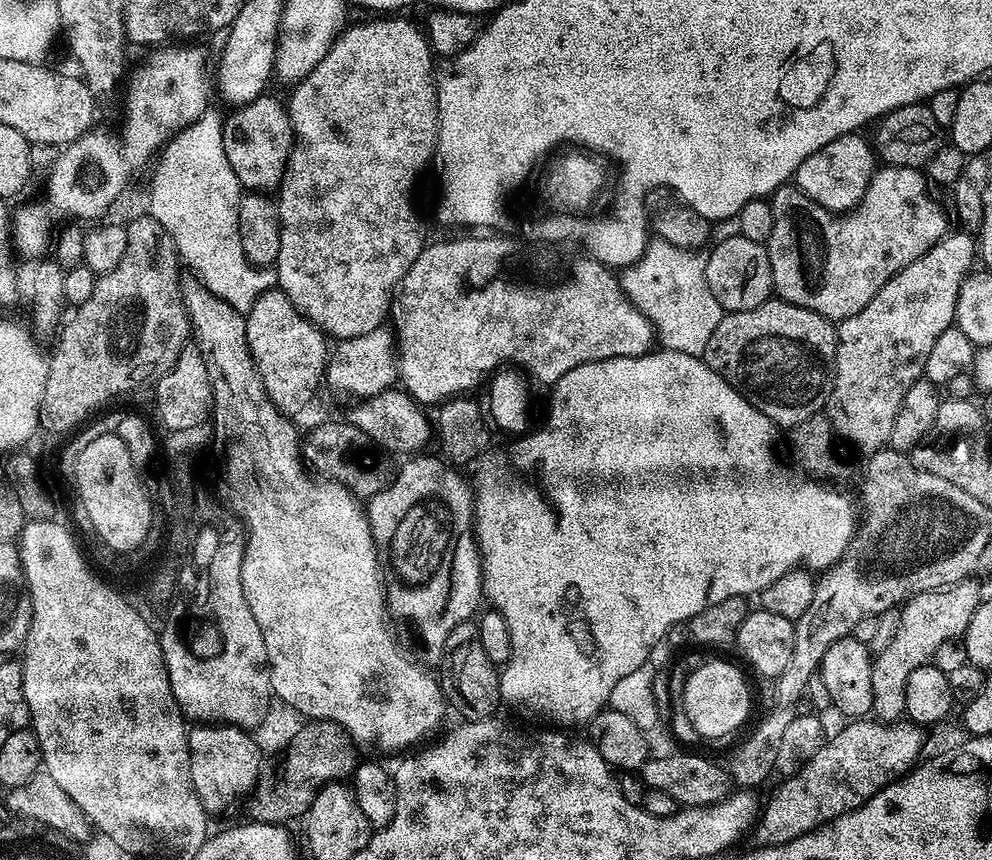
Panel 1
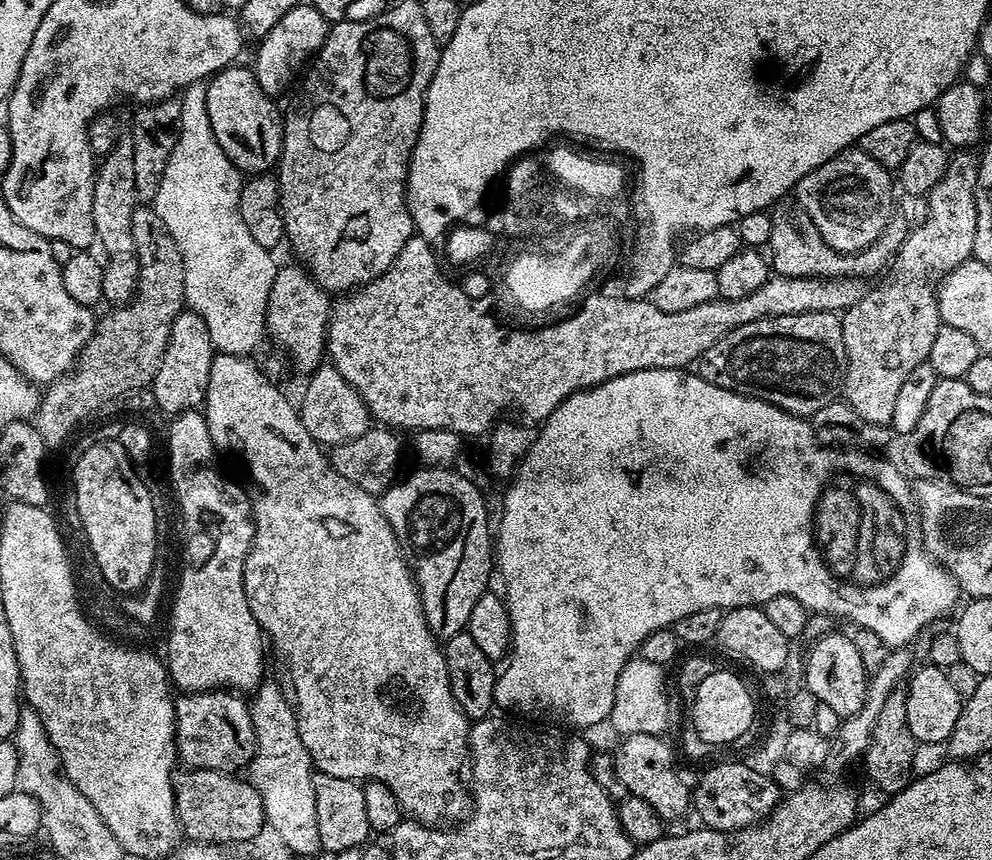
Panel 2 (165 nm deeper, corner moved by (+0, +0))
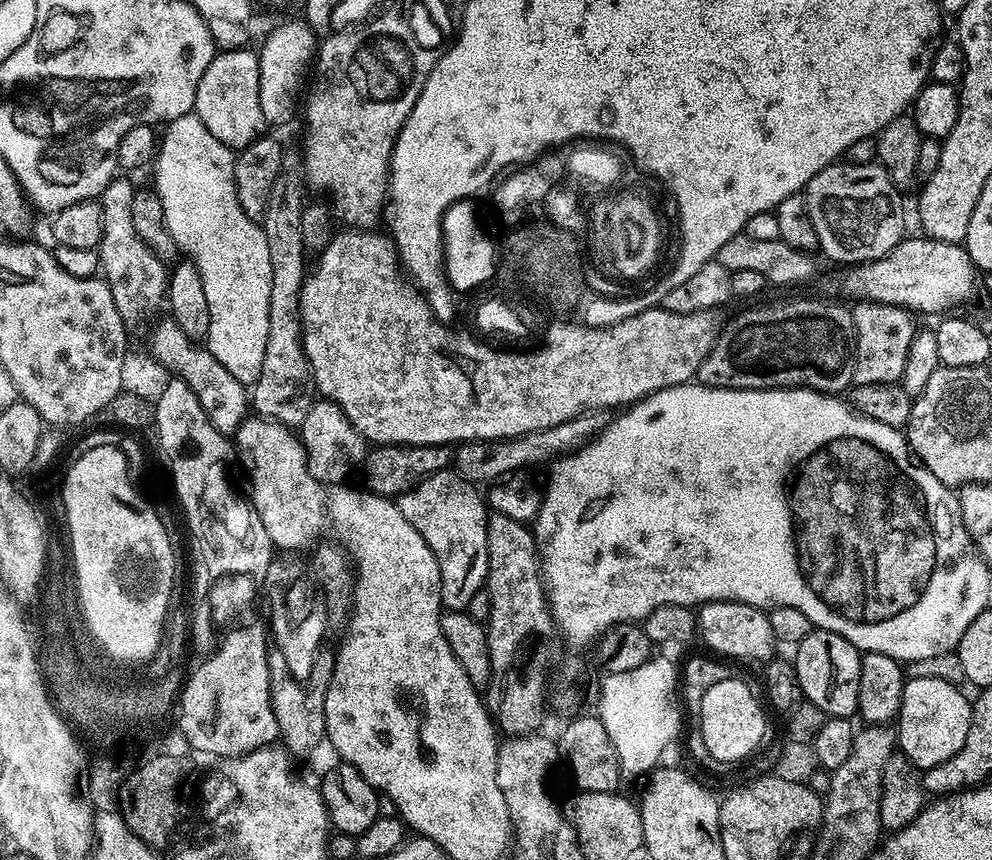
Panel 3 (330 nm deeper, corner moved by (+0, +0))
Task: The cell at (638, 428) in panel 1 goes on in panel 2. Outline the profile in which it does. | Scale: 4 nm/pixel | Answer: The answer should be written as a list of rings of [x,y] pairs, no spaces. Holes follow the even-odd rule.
[[[651,368],[650,370],[638,370],[630,374],[622,374],[618,378],[610,378],[593,388],[587,388],[581,392],[570,394],[562,401],[557,408],[548,415],[547,420],[539,425],[536,432],[536,441],[530,446],[526,458],[516,467],[516,475],[511,477],[507,485],[508,493],[504,496],[504,509],[500,512],[500,529],[494,532],[494,564],[498,569],[498,576],[504,579],[504,588],[502,595],[508,605],[510,622],[512,623],[512,650],[507,657],[506,665],[508,669],[501,671],[496,677],[494,686],[494,704],[497,709],[505,713],[512,714],[516,712],[533,712],[536,716],[545,716],[548,720],[557,720],[560,724],[569,724],[569,729],[580,730],[576,728],[592,728],[595,724],[600,724],[609,719],[612,715],[614,706],[614,690],[618,686],[618,674],[626,666],[628,660],[637,655],[639,646],[651,632],[659,628],[670,628],[676,625],[678,618],[686,618],[686,614],[694,614],[697,610],[710,610],[718,608],[727,610],[729,608],[746,608],[749,606],[762,606],[770,598],[778,598],[778,594],[790,594],[802,602],[802,606],[808,608],[809,613],[825,613],[832,618],[841,616],[844,620],[849,620],[852,626],[856,628],[865,628],[874,630],[882,642],[886,642],[889,649],[903,648],[911,645],[912,639],[923,630],[927,624],[935,622],[939,616],[944,616],[952,607],[957,607],[956,599],[961,599],[962,589],[952,577],[941,566],[936,557],[931,556],[924,549],[923,537],[919,531],[913,527],[913,517],[917,515],[916,493],[909,477],[905,475],[899,467],[895,468],[888,460],[883,460],[883,455],[873,454],[868,450],[857,450],[855,448],[833,448],[822,444],[820,439],[814,434],[811,423],[805,417],[795,416],[778,406],[774,406],[765,400],[755,400],[752,396],[743,396],[737,392],[731,392],[725,388],[714,386],[706,382],[701,376],[696,375],[695,371],[685,370],[683,368]]]

